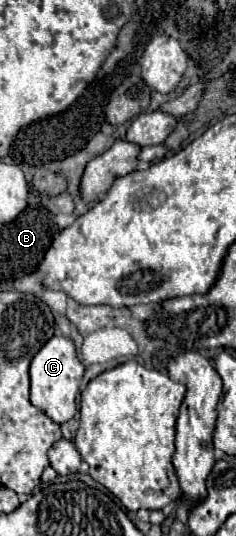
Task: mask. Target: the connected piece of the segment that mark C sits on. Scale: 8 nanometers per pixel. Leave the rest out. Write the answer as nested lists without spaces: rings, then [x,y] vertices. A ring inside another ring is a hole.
[[[53,336],[31,360],[31,402],[41,408],[53,422],[63,424],[75,416],[75,398],[79,394],[79,382],[85,366],[77,358],[75,342],[67,336]]]

